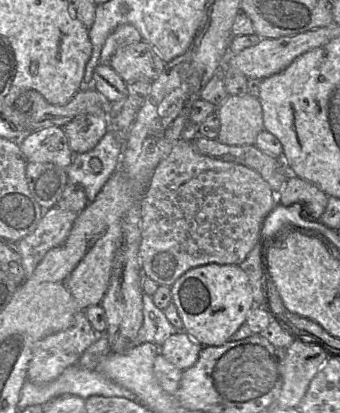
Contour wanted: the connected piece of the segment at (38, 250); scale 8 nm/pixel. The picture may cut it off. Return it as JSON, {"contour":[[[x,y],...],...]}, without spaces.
{"contour":[[[56,206],[44,210],[34,232],[16,243],[22,257],[25,279],[33,274],[50,249],[66,241],[77,216],[77,212],[62,210]]]}

